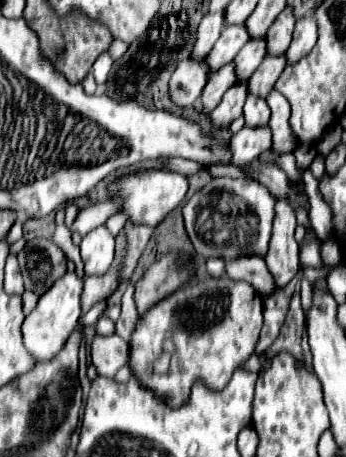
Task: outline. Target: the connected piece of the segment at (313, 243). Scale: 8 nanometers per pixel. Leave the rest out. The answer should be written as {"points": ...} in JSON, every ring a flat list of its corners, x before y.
{"points":[[311,231,301,247,301,263,305,267,321,267,321,257,319,257,319,241,315,237,315,233]]}

